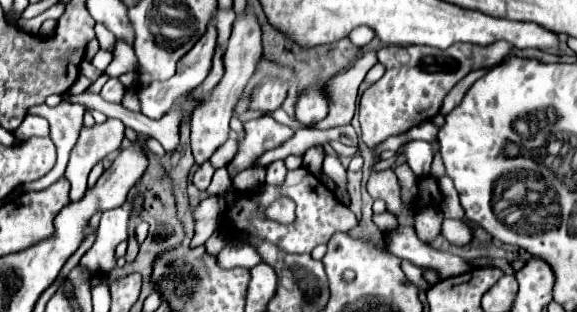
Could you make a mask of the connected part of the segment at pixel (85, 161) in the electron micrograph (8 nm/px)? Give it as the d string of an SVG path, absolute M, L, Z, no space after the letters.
M109 119L103 125L83 127L75 147L71 149L71 159L65 177L71 183L71 201L81 201L87 191L89 171L111 151L121 147L125 125L119 119Z

